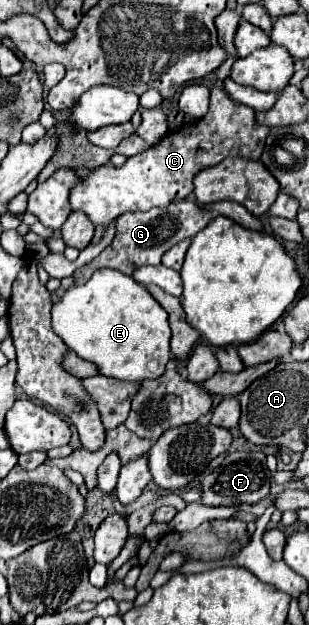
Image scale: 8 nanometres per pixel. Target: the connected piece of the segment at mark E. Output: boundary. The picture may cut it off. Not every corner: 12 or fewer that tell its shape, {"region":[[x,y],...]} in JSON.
{"region":[[114,269],[70,287],[52,329],[122,381],[172,357],[168,314]]}

